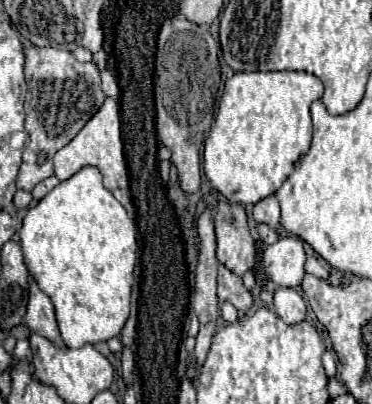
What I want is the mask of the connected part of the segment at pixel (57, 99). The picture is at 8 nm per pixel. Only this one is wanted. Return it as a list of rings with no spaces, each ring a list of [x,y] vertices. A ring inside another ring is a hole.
[[[33,47],[25,53],[25,57],[27,57],[25,59],[25,79],[27,79],[27,85],[29,85],[29,97],[27,97],[27,103],[25,103],[25,113],[27,113],[25,129],[29,133],[29,145],[23,151],[23,163],[21,163],[19,175],[17,175],[17,189],[31,191],[37,183],[41,183],[43,179],[53,175],[51,157],[61,147],[65,147],[83,129],[83,125],[99,111],[99,105],[103,105],[105,95],[101,91],[99,69],[97,69],[95,63],[79,63],[73,57],[73,53],[59,51],[59,49],[53,49],[53,47]],[[39,151],[45,151],[49,155],[45,165],[37,165],[37,153]]]

